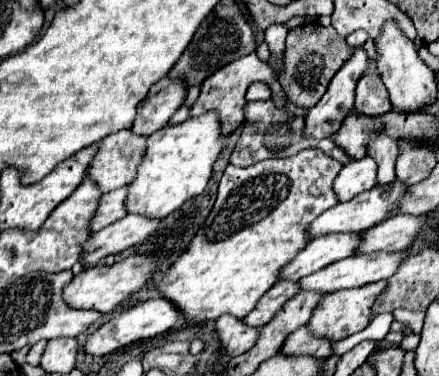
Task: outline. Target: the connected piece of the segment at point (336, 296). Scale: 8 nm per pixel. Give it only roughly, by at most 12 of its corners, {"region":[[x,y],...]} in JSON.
{"region":[[385,282],[339,290],[313,310],[307,328],[331,342],[367,328]]}

